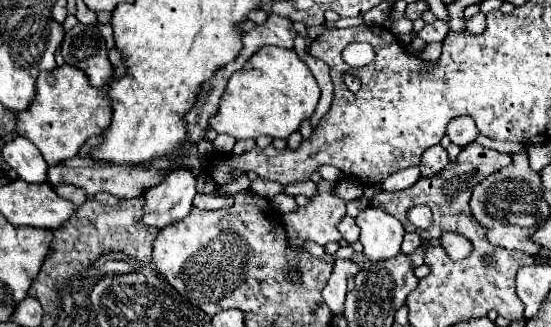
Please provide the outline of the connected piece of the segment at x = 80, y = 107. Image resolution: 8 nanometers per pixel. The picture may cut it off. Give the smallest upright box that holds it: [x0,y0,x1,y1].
[16,65,112,167]

